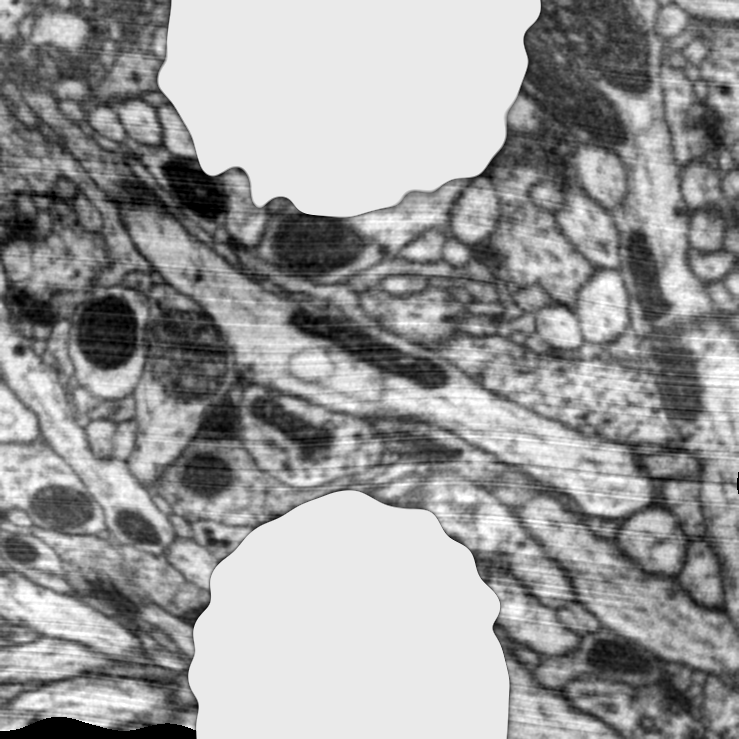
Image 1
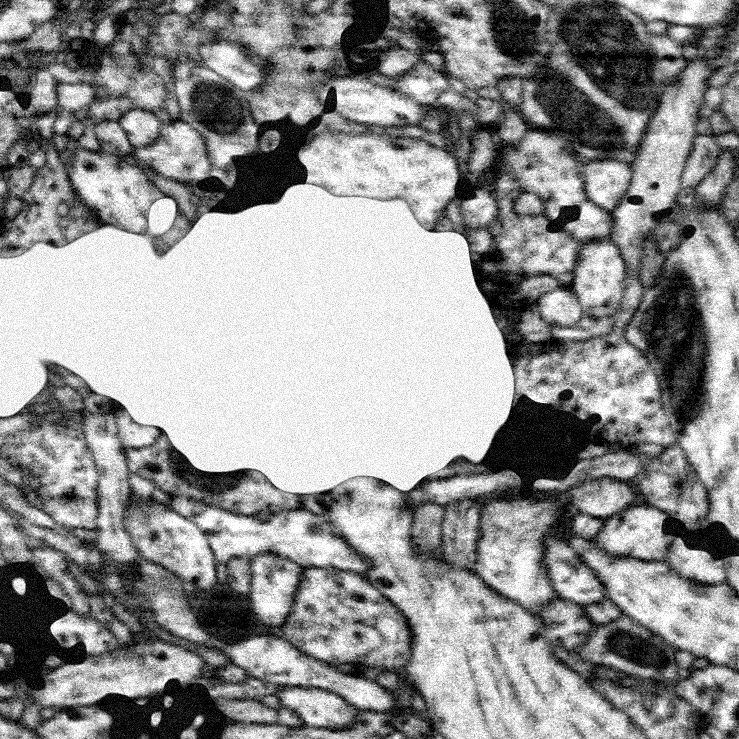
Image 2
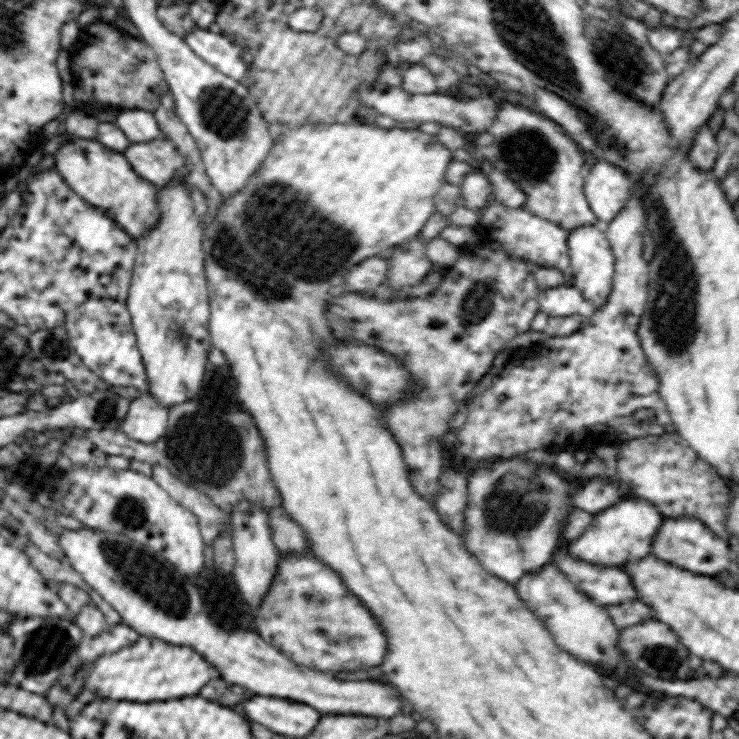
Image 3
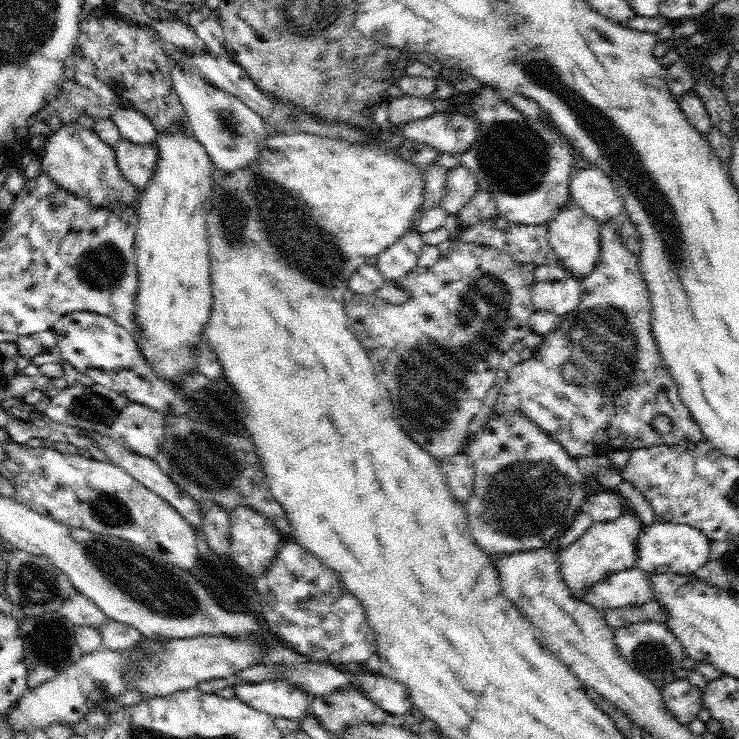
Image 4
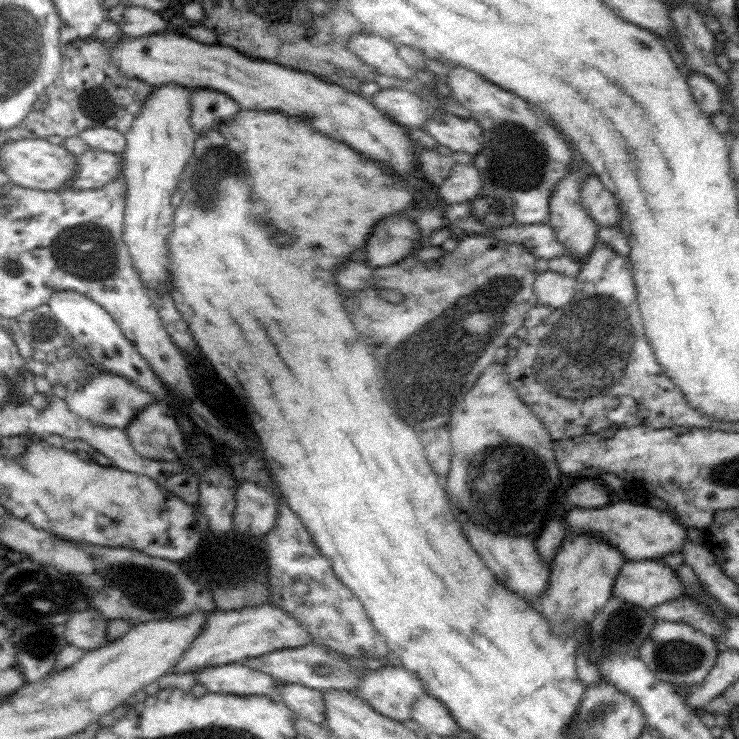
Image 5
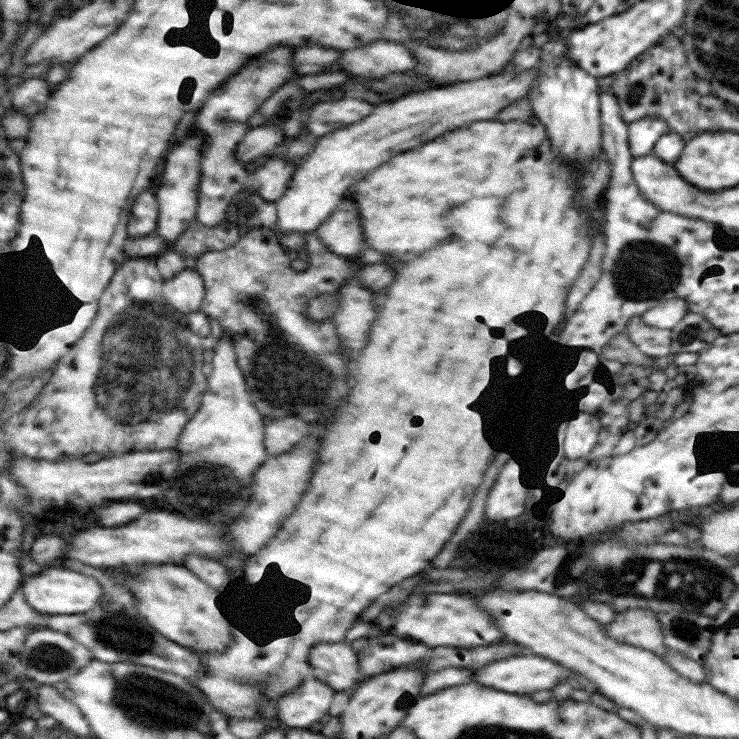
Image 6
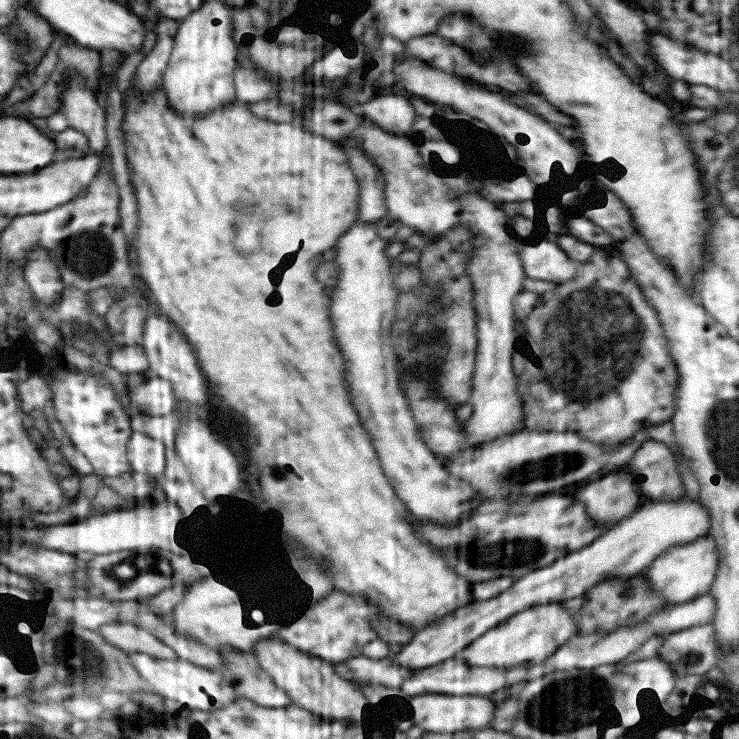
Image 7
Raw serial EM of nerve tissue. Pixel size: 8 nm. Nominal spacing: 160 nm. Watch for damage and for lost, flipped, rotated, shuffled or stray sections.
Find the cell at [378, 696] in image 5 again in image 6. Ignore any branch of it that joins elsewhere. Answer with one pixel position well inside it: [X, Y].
[337, 665]

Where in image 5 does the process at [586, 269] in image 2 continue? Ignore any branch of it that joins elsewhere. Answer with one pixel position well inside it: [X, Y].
[568, 219]

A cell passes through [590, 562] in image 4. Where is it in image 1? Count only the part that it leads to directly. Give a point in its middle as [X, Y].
[654, 539]

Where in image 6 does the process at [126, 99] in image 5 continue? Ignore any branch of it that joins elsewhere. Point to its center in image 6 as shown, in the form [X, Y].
[660, 82]

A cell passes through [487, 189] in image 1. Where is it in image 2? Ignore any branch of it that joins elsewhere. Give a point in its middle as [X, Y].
[478, 209]

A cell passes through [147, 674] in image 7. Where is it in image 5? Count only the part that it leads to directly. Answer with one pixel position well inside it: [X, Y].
[234, 679]

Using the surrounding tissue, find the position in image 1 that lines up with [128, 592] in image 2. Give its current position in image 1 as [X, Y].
[123, 582]

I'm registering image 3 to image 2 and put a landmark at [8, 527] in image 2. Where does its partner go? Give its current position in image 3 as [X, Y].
[20, 521]

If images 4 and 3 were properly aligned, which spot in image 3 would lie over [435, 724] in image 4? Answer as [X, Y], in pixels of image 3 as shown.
[442, 724]

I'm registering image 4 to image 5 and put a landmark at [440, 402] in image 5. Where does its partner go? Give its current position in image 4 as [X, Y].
[453, 415]

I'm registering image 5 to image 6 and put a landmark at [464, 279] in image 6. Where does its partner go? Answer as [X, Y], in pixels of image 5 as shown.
[256, 273]

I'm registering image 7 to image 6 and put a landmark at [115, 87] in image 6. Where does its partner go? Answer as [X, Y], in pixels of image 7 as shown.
[619, 93]

